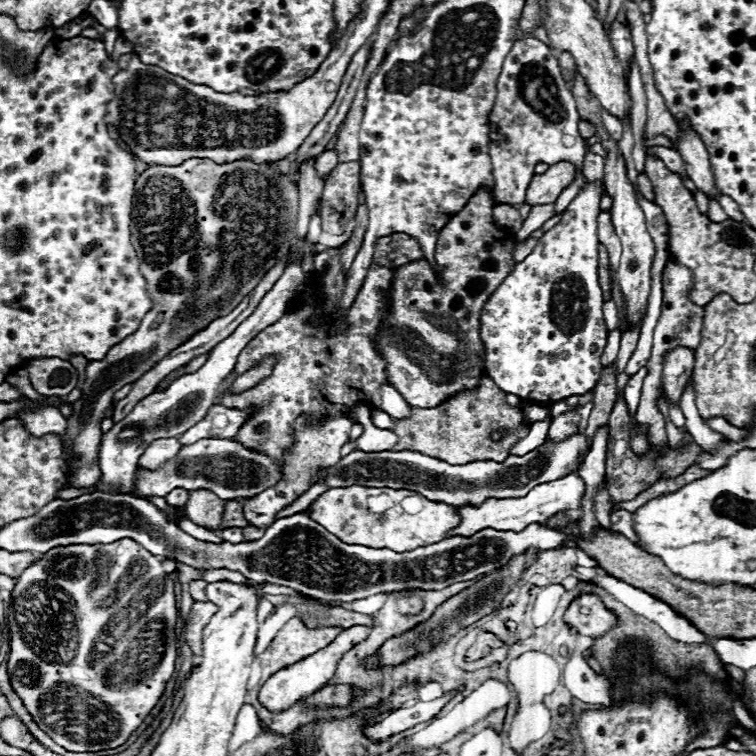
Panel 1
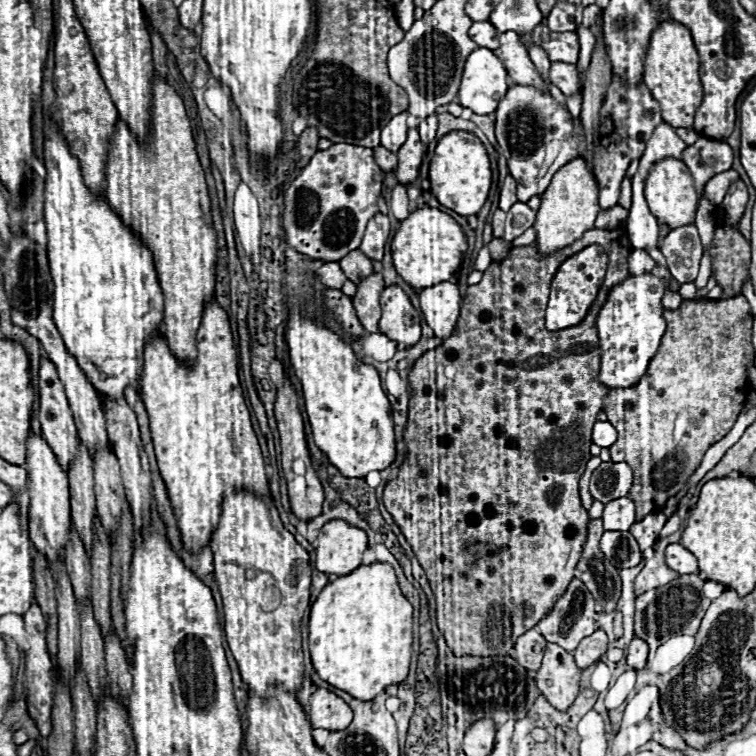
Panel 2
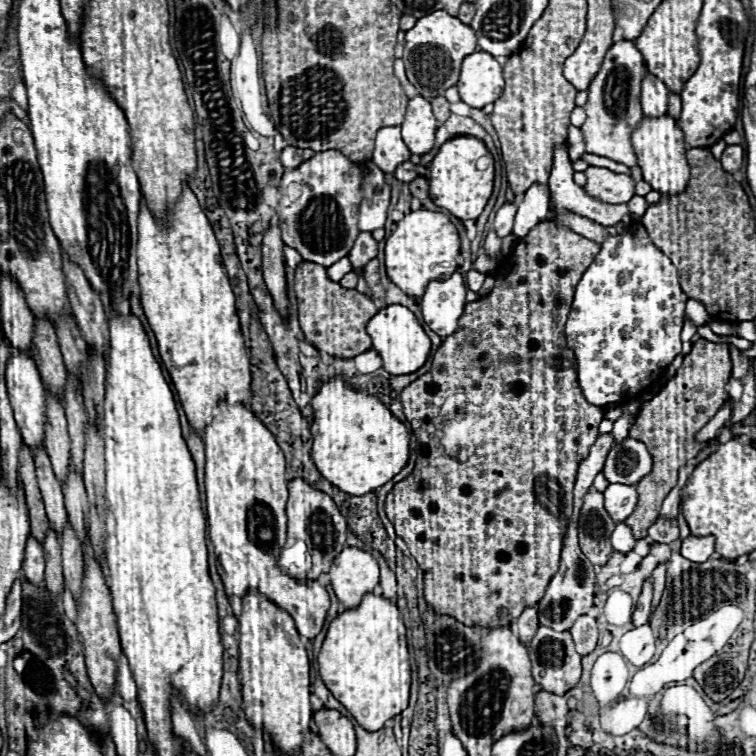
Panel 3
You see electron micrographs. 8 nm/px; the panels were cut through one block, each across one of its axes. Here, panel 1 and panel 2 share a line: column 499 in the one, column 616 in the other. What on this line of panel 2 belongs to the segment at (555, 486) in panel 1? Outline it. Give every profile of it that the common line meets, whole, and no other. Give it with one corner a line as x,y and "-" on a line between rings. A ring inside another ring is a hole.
630,498
610,500
602,512
604,530
628,532
634,524
634,502

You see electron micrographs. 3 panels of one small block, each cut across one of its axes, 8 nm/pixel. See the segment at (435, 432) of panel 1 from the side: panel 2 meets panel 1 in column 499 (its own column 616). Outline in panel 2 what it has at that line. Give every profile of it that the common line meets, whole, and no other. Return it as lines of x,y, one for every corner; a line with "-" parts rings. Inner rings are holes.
744,296
730,300
682,300
678,310
664,310
666,332
660,340
656,356
650,360
646,376
634,388
612,388
604,400
602,410
608,422
618,430
618,440
608,448
612,460
622,460
634,470
634,486
630,498
636,504
636,520
660,512
670,496
676,496
700,466
706,450
722,440
734,426
748,390
748,366
754,358
752,346
752,310

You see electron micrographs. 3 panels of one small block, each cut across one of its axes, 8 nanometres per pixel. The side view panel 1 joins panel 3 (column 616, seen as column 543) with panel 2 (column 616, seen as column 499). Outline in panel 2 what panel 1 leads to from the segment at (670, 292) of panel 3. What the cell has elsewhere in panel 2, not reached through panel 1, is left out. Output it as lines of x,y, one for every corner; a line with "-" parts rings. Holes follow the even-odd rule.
654,274
628,276
622,284
610,290
596,320
602,344
602,368
598,380
608,388
630,388
646,374
648,362
658,352
660,338
666,330
666,322
662,318
662,294
664,280

